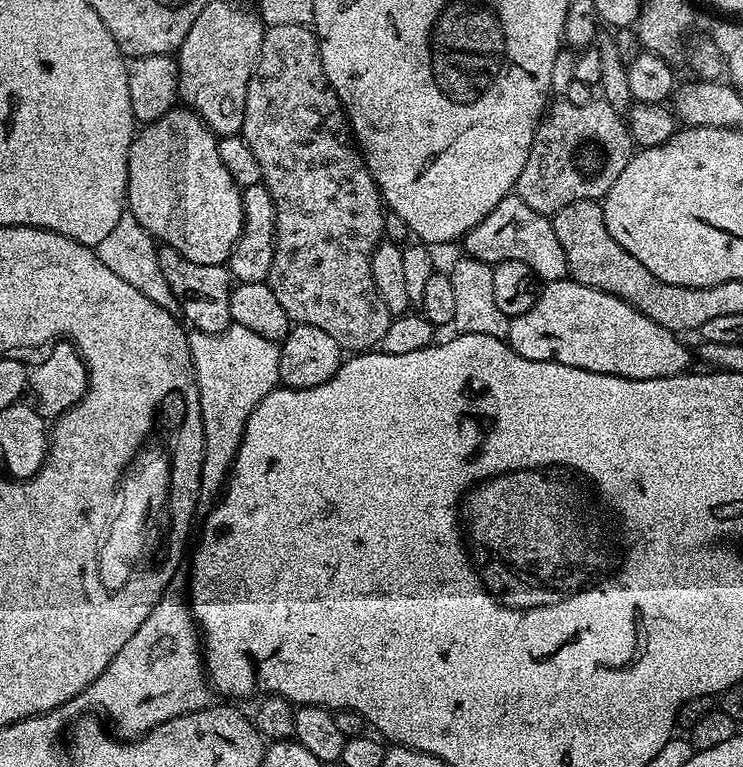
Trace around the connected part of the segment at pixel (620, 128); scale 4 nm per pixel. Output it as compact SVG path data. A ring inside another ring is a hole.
M593 98L586 106L574 106L561 99L547 109L537 126L530 158L526 158L522 174L518 174L514 192L531 210L551 218L570 202L603 201L633 155L634 145L625 117L603 98Z

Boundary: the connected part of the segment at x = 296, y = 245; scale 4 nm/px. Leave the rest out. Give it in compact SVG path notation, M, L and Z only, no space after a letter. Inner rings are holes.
M283 24L271 26L265 31L262 50L256 60L256 67L252 69L252 77L246 90L246 114L242 122L242 135L250 146L250 150L254 150L254 158L258 158L261 181L266 186L266 190L270 190L270 198L274 198L276 249L274 250L274 262L270 266L270 274L266 282L274 290L278 302L282 302L282 310L286 310L289 321L318 326L318 330L326 330L326 334L330 334L330 338L334 338L334 342L338 342L341 349L349 353L359 354L375 349L382 342L390 322L394 319L386 310L386 302L382 302L378 294L378 286L374 286L374 278L370 270L371 256L376 247L382 243L384 236L386 205L381 197L379 186L374 182L360 154L360 149L354 143L352 129L348 126L348 118L336 96L336 91L328 85L328 79L322 70L320 41L317 40L316 33L311 27L302 24Z

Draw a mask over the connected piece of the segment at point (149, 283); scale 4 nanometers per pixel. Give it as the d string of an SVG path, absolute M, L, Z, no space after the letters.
M126 210L122 218L118 218L114 230L110 230L110 234L102 238L102 242L94 245L94 251L102 266L107 266L112 273L118 274L122 282L134 286L134 290L140 291L145 298L150 298L150 302L162 306L162 310L166 310L170 315L180 316L178 298L174 298L174 290L170 290L170 285L158 266L157 241L132 217L131 212Z

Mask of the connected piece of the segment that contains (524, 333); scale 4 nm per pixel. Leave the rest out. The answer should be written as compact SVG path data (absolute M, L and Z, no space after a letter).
M571 278L545 283L537 295L534 306L526 314L511 317L506 343L522 358L549 360L566 366L574 366L591 372L601 372L607 376L621 376L627 380L653 380L667 376L683 376L689 371L692 356L675 332L658 326L646 314L634 310L622 298L582 286Z

